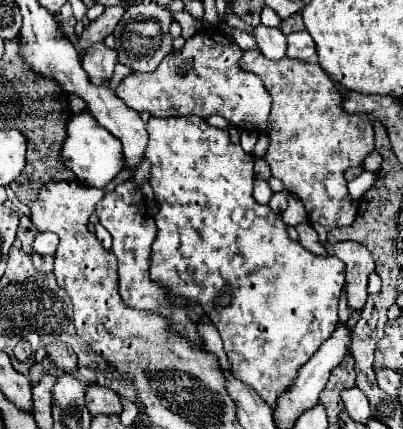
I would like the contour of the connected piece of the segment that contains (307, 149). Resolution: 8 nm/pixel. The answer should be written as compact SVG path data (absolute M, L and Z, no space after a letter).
M245 51L243 69L261 77L267 93L273 99L269 117L269 151L265 161L271 167L273 177L281 179L285 189L297 195L307 213L313 229L319 233L321 245L329 255L341 259L347 267L347 297L351 309L361 309L367 301L367 277L373 271L371 253L359 243L331 245L327 231L333 227L345 227L355 221L355 201L347 193L345 171L351 165L363 165L363 159L373 151L373 125L367 115L349 115L341 109L341 93L335 83L317 63L303 63L289 57L271 61L259 51Z

